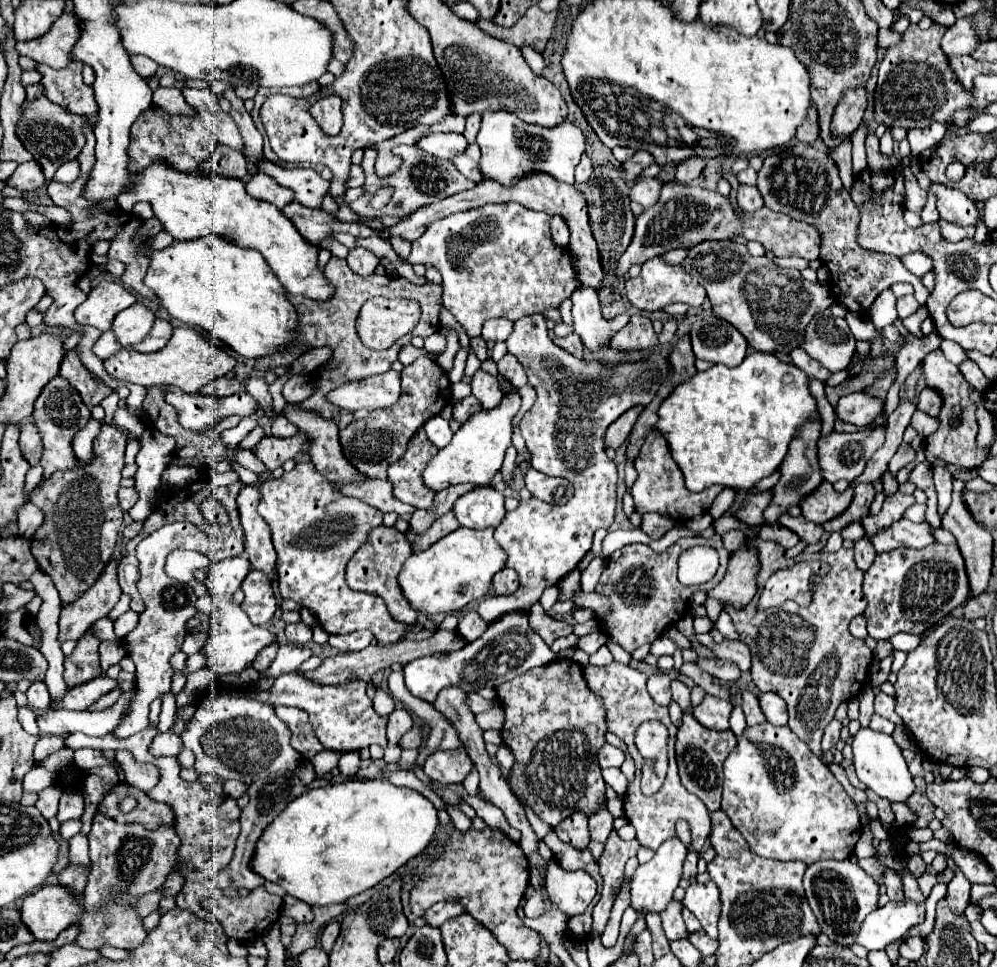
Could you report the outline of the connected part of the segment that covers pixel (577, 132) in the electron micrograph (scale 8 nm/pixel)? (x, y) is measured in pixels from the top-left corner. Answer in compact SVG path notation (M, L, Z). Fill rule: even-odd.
M487 111L483 113L483 123L477 135L477 145L481 149L479 171L483 179L493 179L501 185L515 185L519 179L531 173L551 175L555 181L573 185L575 167L585 151L585 137L579 127L563 121L557 127L529 125L509 111Z

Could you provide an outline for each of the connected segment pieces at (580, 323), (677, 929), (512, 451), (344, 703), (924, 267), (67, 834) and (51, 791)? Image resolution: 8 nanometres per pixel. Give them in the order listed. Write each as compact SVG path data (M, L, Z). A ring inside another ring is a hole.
M577 287L571 295L573 301L573 327L575 333L581 337L583 345L597 351L609 345L611 333L627 325L629 315L621 313L613 321L605 321L599 311L599 301L593 287Z
M671 901L665 911L659 913L661 921L663 921L663 929L665 929L665 937L669 941L677 941L677 939L687 939L689 931L685 929L683 917L681 917L681 909L683 905L679 901Z
M511 445L506 451L504 461L500 470L502 473L504 482L507 484L510 483L512 479L513 471L517 466L516 456L517 456L517 450L513 445Z
M285 673L275 679L271 691L253 691L251 697L259 697L259 701L267 701L271 705L285 705L285 707L299 707L309 713L309 721L313 725L315 737L321 741L325 749L349 753L359 751L369 745L387 747L387 721L389 717L377 715L371 699L367 697L367 685L361 679L349 681L345 685L317 685L315 681L303 677L301 673Z
M917 251L917 253L909 253L905 257L901 257L903 265L917 277L923 277L925 273L929 273L933 269L933 263L931 263L931 257L927 257L925 253Z
M80 819L69 820L69 821L61 824L59 829L59 833L65 841L69 841L71 837L78 834L82 827L82 823ZM69 821L71 821L70 824Z
M51 785L51 787L47 787L39 793L39 799L37 799L35 807L41 811L41 815L45 819L51 819L51 817L57 815L59 797L61 797L61 787L59 785Z

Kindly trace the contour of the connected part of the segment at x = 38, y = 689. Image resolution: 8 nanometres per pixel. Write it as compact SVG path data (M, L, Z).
M35 681L29 689L27 689L27 705L31 709L39 709L39 711L45 711L49 707L49 691L45 687L43 681Z

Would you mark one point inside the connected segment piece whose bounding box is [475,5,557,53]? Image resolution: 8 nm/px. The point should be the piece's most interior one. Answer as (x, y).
(534, 28)

